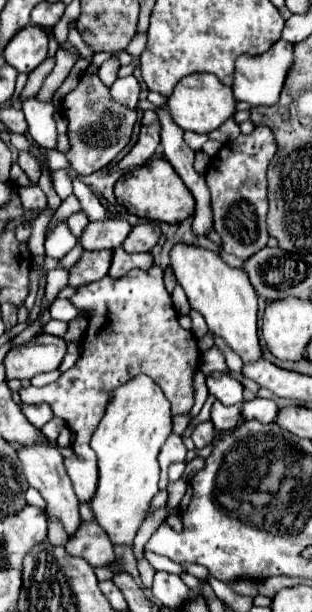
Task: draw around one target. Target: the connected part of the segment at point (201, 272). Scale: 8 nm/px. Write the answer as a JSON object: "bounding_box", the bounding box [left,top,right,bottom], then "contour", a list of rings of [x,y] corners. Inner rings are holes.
{"bounding_box":[169,244,261,362],"contour":[[[175,244],[169,252],[171,268],[177,276],[177,284],[185,290],[189,304],[201,312],[211,332],[225,338],[227,344],[241,356],[243,362],[261,358],[257,336],[257,292],[253,290],[245,270],[229,266],[217,252],[195,246]]]}

